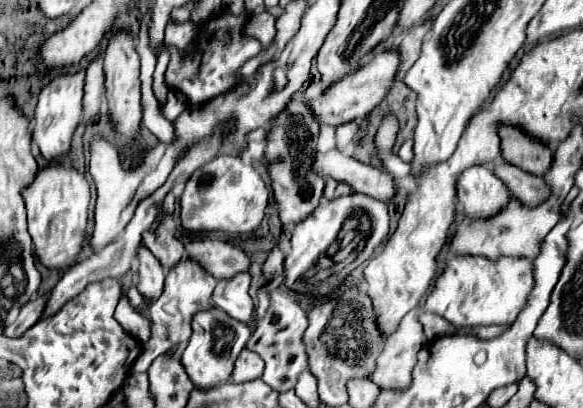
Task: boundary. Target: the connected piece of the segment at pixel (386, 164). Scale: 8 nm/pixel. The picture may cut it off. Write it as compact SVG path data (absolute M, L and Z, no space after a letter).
M386 114L376 130L376 136L374 136L374 148L376 148L376 156L378 160L382 162L382 168L388 170L388 174L392 174L394 178L400 178L400 176L408 176L410 172L410 164L402 162L396 152L394 152L394 146L396 146L396 138L398 138L398 132L400 132L400 122L394 114Z

